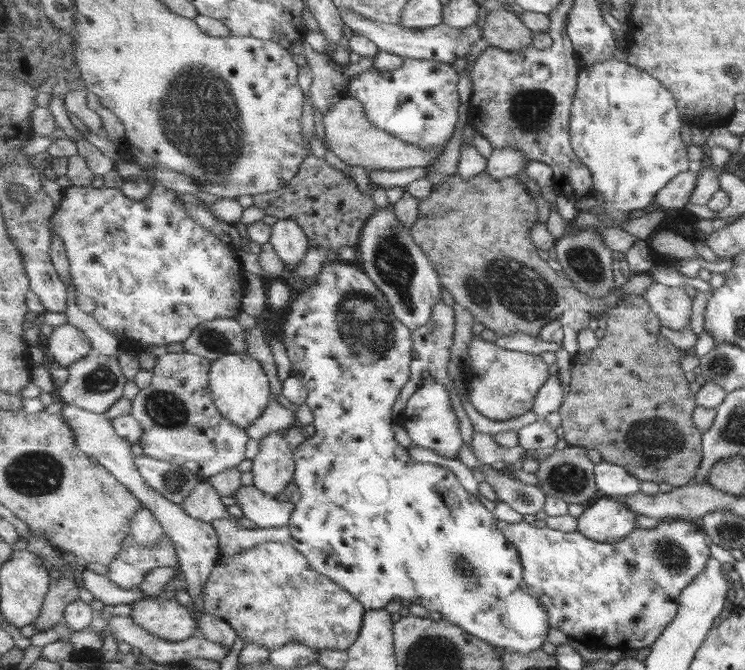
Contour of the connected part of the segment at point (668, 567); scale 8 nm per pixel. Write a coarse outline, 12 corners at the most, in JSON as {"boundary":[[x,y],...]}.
{"boundary":[[499,521],[550,625],[650,647],[709,558],[693,521],[617,543]]}

